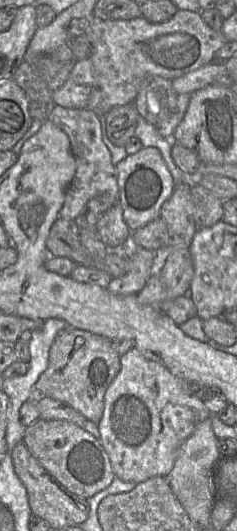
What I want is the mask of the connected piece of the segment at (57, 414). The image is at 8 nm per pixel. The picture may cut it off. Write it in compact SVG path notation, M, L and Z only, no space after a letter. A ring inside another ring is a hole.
M41 396L36 398L36 405L40 418L45 420L66 420L72 422L100 441L98 425L88 420L66 403L50 397Z

